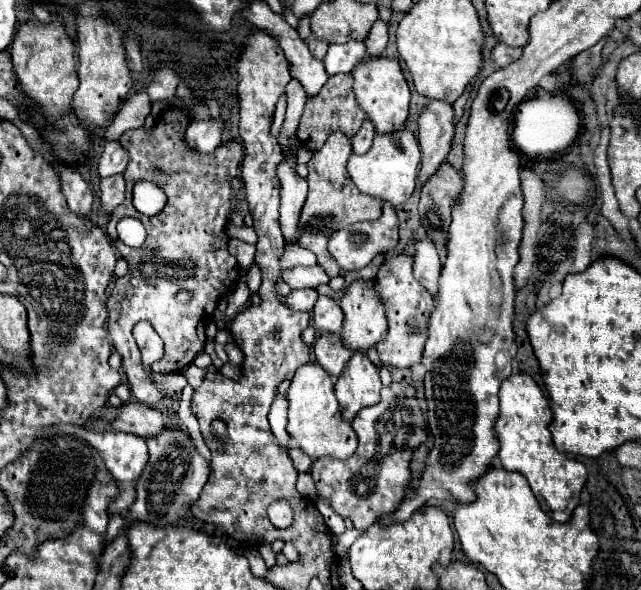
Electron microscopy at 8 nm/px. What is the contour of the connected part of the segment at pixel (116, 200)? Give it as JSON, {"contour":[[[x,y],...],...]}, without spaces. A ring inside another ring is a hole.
{"contour":[[[121,174],[101,178],[101,206],[111,212],[115,206],[123,202],[125,196],[125,180]]]}

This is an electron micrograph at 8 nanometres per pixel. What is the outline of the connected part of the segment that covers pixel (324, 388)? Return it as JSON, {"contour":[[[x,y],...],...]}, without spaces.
{"contour":[[[317,364],[301,366],[291,380],[287,402],[289,402],[287,432],[297,442],[301,452],[305,452],[311,460],[323,456],[347,460],[349,456],[353,456],[357,448],[357,436],[351,424],[341,418],[341,410],[335,398],[335,380],[323,368],[319,368]]]}

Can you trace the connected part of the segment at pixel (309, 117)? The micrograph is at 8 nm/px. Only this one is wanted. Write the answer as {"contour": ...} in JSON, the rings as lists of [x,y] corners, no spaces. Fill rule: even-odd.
{"contour":[[[351,74],[331,76],[319,94],[307,98],[307,104],[305,104],[305,110],[303,110],[303,116],[301,116],[301,124],[299,124],[299,130],[297,130],[297,138],[299,138],[301,146],[311,150],[311,152],[317,152],[325,144],[327,136],[331,132],[337,132],[337,130],[345,132],[345,136],[353,138],[355,132],[361,128],[361,124],[365,120],[363,110],[353,102],[355,102],[355,96],[353,96]]]}

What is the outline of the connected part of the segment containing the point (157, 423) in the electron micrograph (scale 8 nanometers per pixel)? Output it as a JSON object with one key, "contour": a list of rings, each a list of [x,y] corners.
{"contour":[[[129,402],[121,408],[119,416],[115,418],[115,422],[111,426],[119,432],[135,434],[135,436],[141,436],[147,440],[147,438],[163,432],[165,418],[159,410],[153,410],[141,402]]]}

